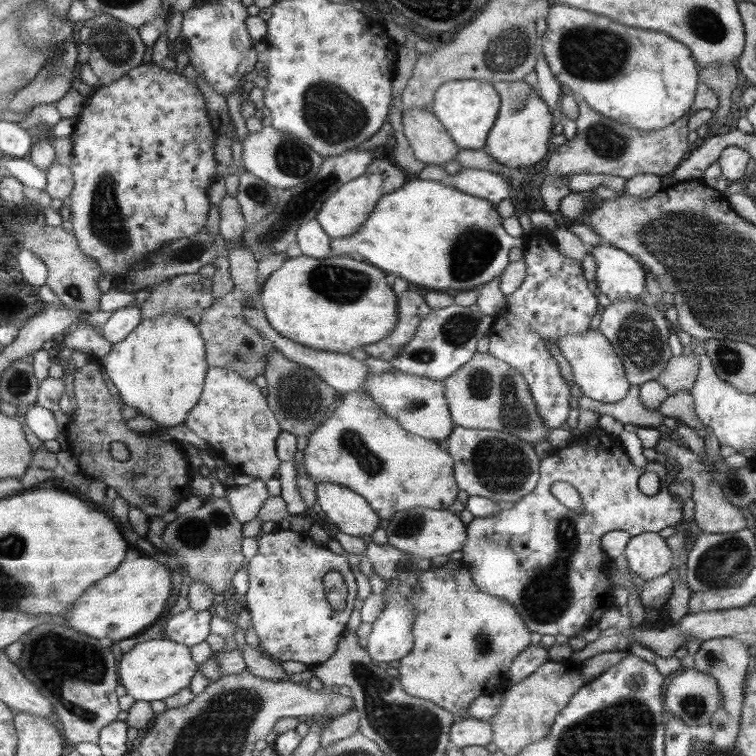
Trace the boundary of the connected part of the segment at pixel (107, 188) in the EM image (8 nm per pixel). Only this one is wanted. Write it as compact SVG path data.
M141 63L140 66L128 70L124 76L111 82L109 85L101 85L95 89L95 93L87 97L82 112L77 116L74 132L69 136L73 145L72 164L70 171L73 175L74 187L70 193L70 212L72 213L72 234L77 238L80 250L100 265L101 272L113 274L115 283L131 272L135 262L147 256L149 252L156 252L161 246L178 240L179 238L192 238L202 231L208 219L211 200L208 199L208 188L215 182L216 165L214 160L214 146L218 134L212 126L208 116L207 102L201 90L188 81L184 73L175 69L164 69L153 63Z

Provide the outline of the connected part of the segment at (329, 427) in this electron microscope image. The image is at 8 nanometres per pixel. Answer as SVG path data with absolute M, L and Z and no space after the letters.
M364 391L348 392L343 394L342 403L339 407L335 408L335 411L328 417L323 424L320 424L317 430L312 433L308 438L307 448L303 450L303 463L301 466L305 468L307 475L316 482L335 482L336 484L342 484L347 486L350 490L356 491L356 494L366 499L366 502L372 507L372 510L379 516L379 518L390 519L400 512L400 510L408 510L416 506L422 508L431 508L434 510L447 510L447 508L453 504L456 500L459 488L454 478L453 473L453 458L448 454L446 447L440 446L440 444L427 440L426 438L418 437L416 434L410 434L397 423L395 418L389 417L383 413L380 405L374 402L368 393Z

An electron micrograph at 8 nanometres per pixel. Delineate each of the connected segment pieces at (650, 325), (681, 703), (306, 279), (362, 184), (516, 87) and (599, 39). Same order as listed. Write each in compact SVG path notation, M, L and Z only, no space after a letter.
M643 300L612 302L600 310L602 318L599 331L608 339L625 368L630 385L641 385L649 380L657 380L667 362L673 357L669 347L670 322L661 305L647 306Z
M696 668L678 674L666 686L663 702L670 714L690 726L708 724L720 709L722 696L718 683L709 674Z
M342 254L340 256L327 256L326 258L314 258L308 255L292 258L288 257L276 272L273 272L265 279L258 300L265 310L269 325L272 326L280 336L298 342L298 344L315 348L316 350L327 350L328 352L338 352L347 355L351 350L356 350L356 348L362 349L363 346L366 346L367 344L372 344L373 342L376 343L389 336L397 321L397 305L396 294L392 291L391 286L386 284L386 274L384 274L380 268L376 268L373 264L366 262L366 260L356 261L351 257L344 258L344 256L345 255Z
M375 158L362 176L340 186L336 192L325 199L316 222L331 239L352 236L354 233L358 233L360 227L368 221L376 203L384 195L400 189L407 181L405 171L396 167L392 161Z
M524 80L492 81L490 82L499 94L501 105L494 126L490 129L483 148L497 163L512 169L526 169L544 159L548 154L548 141L552 135L552 113L550 108L540 98L539 90L530 86Z
M562 3L551 5L547 24L546 31L540 38L541 52L544 53L552 74L561 84L578 93L596 112L645 131L664 128L690 112L700 78L695 58L684 44L672 40L666 34L630 28L618 22L610 22L610 18L600 18L600 14L592 14Z

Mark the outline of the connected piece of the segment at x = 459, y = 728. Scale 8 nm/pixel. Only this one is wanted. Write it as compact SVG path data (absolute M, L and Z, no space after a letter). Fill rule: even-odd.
M472 717L455 720L452 723L449 739L451 746L463 749L465 746L483 746L492 742L492 727L488 721Z

